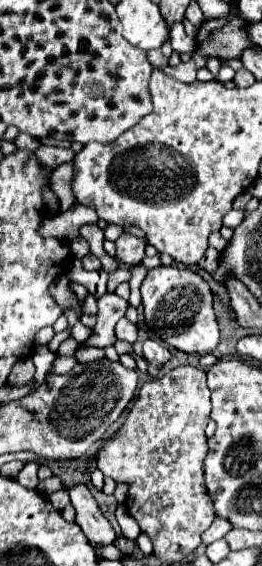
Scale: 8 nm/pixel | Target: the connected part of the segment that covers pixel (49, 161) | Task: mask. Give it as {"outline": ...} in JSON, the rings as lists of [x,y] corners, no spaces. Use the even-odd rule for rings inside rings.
{"outline":[[[41,145],[35,151],[35,155],[43,163],[43,167],[47,167],[51,171],[51,169],[57,169],[63,161],[71,161],[75,153],[71,149],[63,149],[63,147],[47,147],[47,145]]]}

